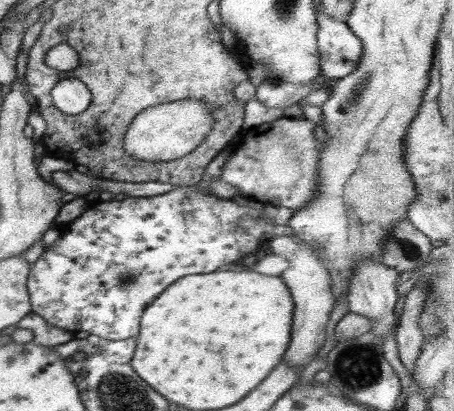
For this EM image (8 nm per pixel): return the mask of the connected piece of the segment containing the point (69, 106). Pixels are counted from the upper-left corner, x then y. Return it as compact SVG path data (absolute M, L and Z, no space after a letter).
M64 78L50 91L56 112L74 116L83 113L91 103L92 93L78 78Z

